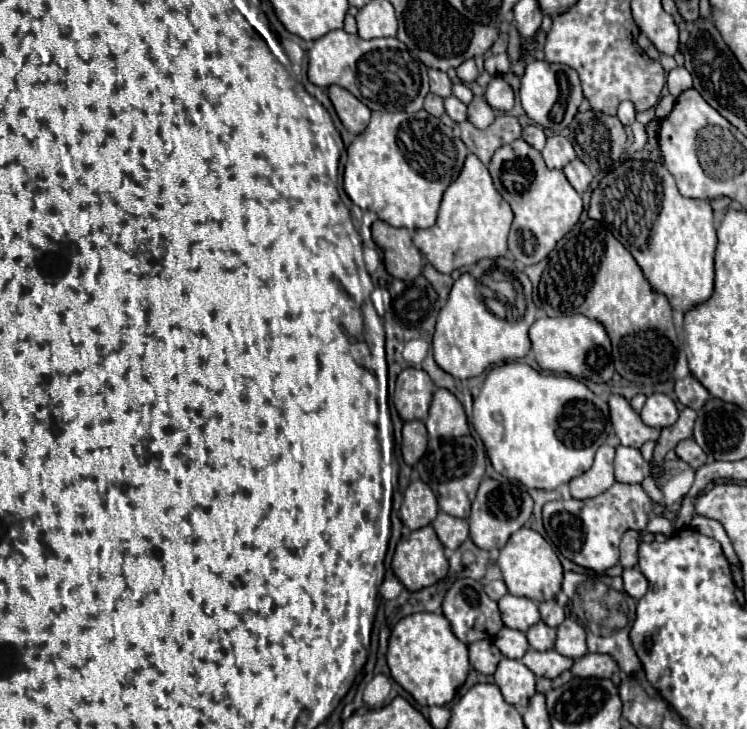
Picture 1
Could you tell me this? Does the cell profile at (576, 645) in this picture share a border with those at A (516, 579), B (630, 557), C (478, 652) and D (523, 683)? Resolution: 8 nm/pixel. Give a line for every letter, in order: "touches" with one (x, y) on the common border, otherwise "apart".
A: apart
B: apart
C: apart
D: apart

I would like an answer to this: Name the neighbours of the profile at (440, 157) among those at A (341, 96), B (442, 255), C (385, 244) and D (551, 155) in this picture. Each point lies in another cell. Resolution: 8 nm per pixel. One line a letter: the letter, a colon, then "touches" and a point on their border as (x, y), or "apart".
A: touches (366, 125)
B: touches (442, 197)
C: touches (395, 227)
D: apart

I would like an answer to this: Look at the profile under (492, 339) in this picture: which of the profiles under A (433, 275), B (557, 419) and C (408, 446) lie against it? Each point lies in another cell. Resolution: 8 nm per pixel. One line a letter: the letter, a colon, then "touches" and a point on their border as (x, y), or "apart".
A: touches (449, 292)
B: touches (508, 361)
C: apart

